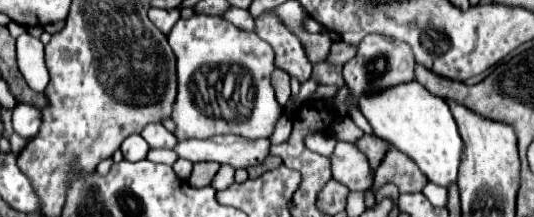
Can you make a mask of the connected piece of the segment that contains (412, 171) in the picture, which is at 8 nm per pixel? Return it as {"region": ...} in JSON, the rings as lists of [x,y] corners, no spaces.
{"region":[[[389,147],[387,159],[383,159],[379,169],[375,171],[373,191],[377,191],[379,185],[383,185],[383,183],[395,183],[399,187],[399,193],[415,193],[415,191],[423,191],[423,187],[429,181],[419,171],[419,167],[415,167],[415,163],[411,163],[411,159],[407,159],[395,147]]]}

